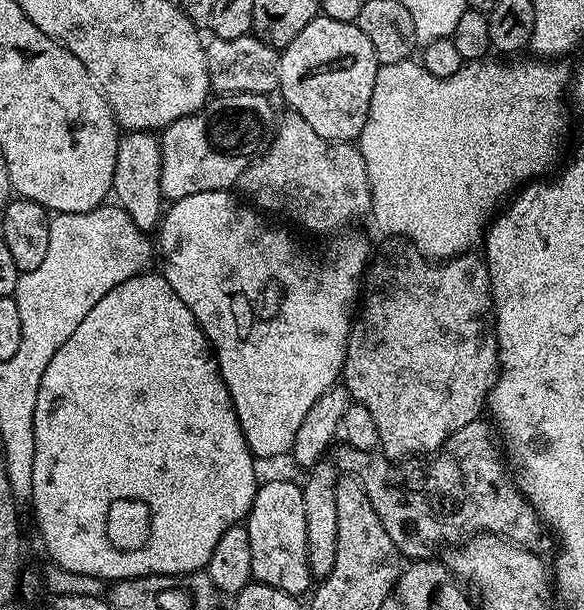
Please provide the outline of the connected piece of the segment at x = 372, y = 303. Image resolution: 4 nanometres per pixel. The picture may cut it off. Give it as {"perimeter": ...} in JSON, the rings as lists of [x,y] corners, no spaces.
{"perimeter":[[[397,237],[387,238],[386,243],[378,247],[378,252],[373,252],[368,266],[364,272],[364,298],[361,300],[362,312],[357,312],[353,320],[348,345],[346,346],[346,360],[342,366],[341,382],[350,394],[353,402],[364,405],[368,413],[372,413],[372,421],[376,421],[376,433],[381,450],[386,458],[395,461],[406,461],[409,455],[433,456],[446,440],[447,435],[456,433],[456,429],[464,429],[464,425],[479,422],[478,415],[487,410],[490,391],[498,380],[498,339],[494,335],[492,322],[492,300],[490,298],[490,274],[486,268],[485,258],[477,254],[467,253],[457,255],[449,261],[431,261],[421,255],[407,239]]]}

